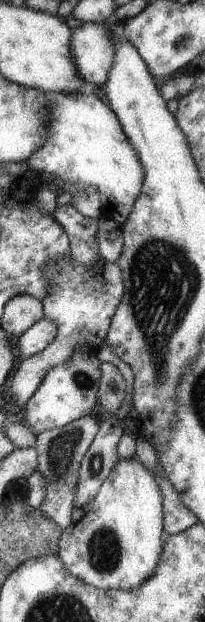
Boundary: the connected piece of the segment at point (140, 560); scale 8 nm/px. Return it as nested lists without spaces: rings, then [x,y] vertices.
[[[136,455],[132,459],[119,459],[102,488],[85,509],[77,515],[70,527],[63,530],[58,541],[57,557],[65,569],[76,579],[100,590],[130,591],[146,583],[156,573],[163,551],[163,499],[155,473],[146,469]]]

